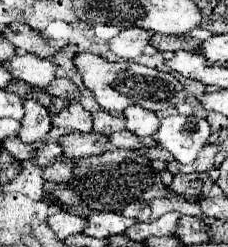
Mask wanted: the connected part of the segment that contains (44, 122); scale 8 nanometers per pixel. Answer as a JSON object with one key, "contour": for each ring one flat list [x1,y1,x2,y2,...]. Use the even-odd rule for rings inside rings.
{"contour":[[24,100,22,108,24,108,24,118,20,120,18,138,28,144,42,142,52,128,48,110,42,104,38,104,36,100]]}

